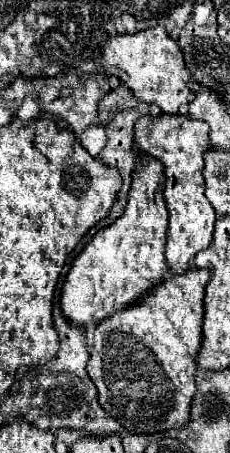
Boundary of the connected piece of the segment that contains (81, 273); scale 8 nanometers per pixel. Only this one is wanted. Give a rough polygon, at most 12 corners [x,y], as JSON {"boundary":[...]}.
{"boundary":[[138,153],[124,213],[74,259],[80,327],[166,277],[162,161]]}

